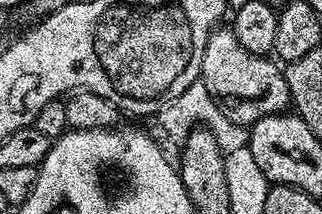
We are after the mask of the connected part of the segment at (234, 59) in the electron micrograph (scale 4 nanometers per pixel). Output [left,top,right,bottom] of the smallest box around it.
[200,27,291,127]

